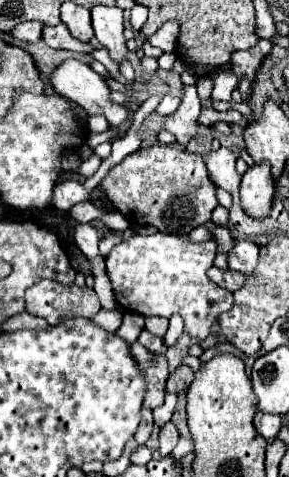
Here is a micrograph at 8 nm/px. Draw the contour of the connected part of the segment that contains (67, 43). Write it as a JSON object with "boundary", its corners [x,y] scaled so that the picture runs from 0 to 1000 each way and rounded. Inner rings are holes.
{"boundary":[[[204,48],[190,57],[149,57],[149,86],[183,99],[183,103],[239,103],[239,107],[266,107],[266,111],[315,111],[336,103],[336,90],[308,86],[266,86],[239,61],[225,57],[225,48]]]}

